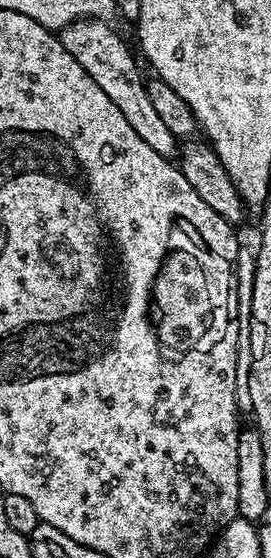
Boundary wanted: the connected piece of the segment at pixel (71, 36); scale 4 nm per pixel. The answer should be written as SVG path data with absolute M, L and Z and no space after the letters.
M102 18L73 20L60 32L64 50L68 50L68 54L72 54L72 58L76 58L76 62L80 62L80 66L84 66L88 74L92 74L92 82L96 82L96 86L100 86L100 90L104 90L104 94L112 98L112 103L120 109L120 114L124 114L124 118L132 125L132 130L136 130L136 134L140 134L140 138L144 138L144 142L148 142L148 146L152 146L156 154L173 157L176 152L176 138L152 106L146 80L134 61L135 49L130 49L125 38L106 23Z

